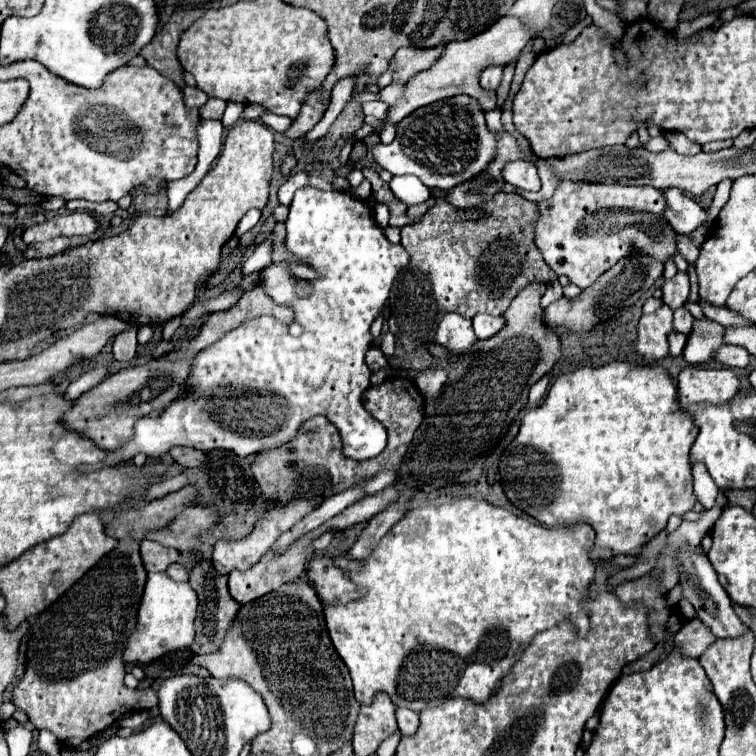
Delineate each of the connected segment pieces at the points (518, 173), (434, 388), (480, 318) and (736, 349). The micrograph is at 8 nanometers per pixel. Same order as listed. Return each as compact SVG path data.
M514 160L508 162L504 166L502 172L504 180L516 188L524 188L524 190L540 190L540 178L538 178L538 170L534 162L528 160Z
M428 368L428 370L420 370L416 376L416 386L422 392L422 396L426 400L432 400L440 394L440 388L444 386L444 380L448 378L448 374L442 368Z
M478 314L476 318L472 318L474 322L474 332L476 332L476 338L478 340L486 340L490 336L494 336L502 326L504 326L504 318L494 318L494 316L488 316L488 314Z
M724 346L716 358L718 362L722 362L724 366L732 366L732 368L748 368L750 364L750 354L740 348L740 346Z

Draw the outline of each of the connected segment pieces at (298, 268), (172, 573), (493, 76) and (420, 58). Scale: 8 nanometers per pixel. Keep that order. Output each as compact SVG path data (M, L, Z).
M283 261L284 264L288 264L288 267L292 272L296 272L296 276L302 279L313 280L318 277L316 272L312 272L312 270L308 270L305 264L296 264L294 262Z
M170 564L166 574L172 578L172 580L178 580L178 582L186 582L188 580L188 570L182 566L182 564Z
M488 66L482 74L480 74L480 86L484 90L496 90L500 86L502 80L502 66Z
M400 48L394 56L394 72L392 72L392 80L404 80L408 82L410 76L414 76L416 72L422 72L426 68L430 68L436 58L442 54L442 48L426 48L426 50L418 50L418 48Z

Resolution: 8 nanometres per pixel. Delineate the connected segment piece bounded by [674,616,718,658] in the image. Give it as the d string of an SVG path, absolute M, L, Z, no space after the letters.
M696 616L692 620L688 620L676 634L674 642L676 646L680 646L680 650L684 652L684 656L692 656L698 658L700 654L706 652L706 648L716 642L716 634L708 628L704 628L702 620Z

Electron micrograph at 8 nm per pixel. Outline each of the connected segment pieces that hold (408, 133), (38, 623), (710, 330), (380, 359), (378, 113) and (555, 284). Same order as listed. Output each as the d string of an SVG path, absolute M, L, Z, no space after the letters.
M466 94L422 106L420 110L414 110L410 116L406 116L396 128L396 140L392 144L378 144L374 148L376 162L390 174L416 174L428 188L452 190L454 186L484 172L484 168L488 168L488 164L496 156L496 138L486 126L484 110L480 108L476 98Z
M182 488L178 492L166 494L160 500L152 500L148 504L140 504L136 508L124 508L116 514L116 518L106 526L106 534L116 538L118 546L106 554L100 564L90 568L68 592L64 592L50 608L36 616L30 628L30 640L26 650L26 672L24 678L14 686L10 702L28 714L28 720L38 730L50 730L58 741L80 750L84 740L90 740L94 734L110 728L118 718L138 710L150 710L158 704L156 692L152 688L146 690L130 690L124 686L126 664L122 652L130 634L136 630L136 614L144 592L146 570L142 566L138 544L144 538L144 532L152 528L164 528L182 508L190 506L188 500L196 494L194 488Z
M694 320L692 334L688 336L684 348L684 360L688 364L714 362L716 352L724 346L724 326L712 320Z
M372 346L372 348L368 348L368 352L366 352L366 364L368 364L368 368L370 368L372 372L376 372L376 370L384 368L388 362L386 362L386 356L382 354L382 350L380 350L378 346Z
M376 100L376 102L364 102L362 104L362 112L370 114L370 116L376 116L376 118L384 118L386 110L388 110L388 104L384 104L380 100Z
M552 280L552 282L548 284L546 294L542 296L542 306L546 308L548 304L552 304L552 302L554 302L554 300L558 300L558 298L562 298L562 286L560 286L560 282L558 282L558 280Z

